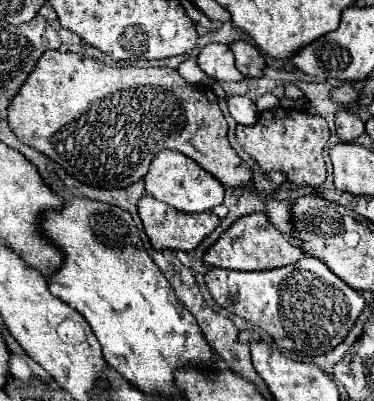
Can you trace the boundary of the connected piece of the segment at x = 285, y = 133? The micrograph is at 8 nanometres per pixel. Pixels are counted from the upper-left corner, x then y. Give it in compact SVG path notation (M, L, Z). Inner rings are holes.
M271 109L259 113L259 119L255 125L243 127L237 125L235 129L237 143L243 147L245 153L249 153L259 169L263 173L279 171L286 176L287 181L304 187L319 187L325 177L325 161L323 161L323 149L329 139L329 127L323 117L319 115L307 115L299 109Z

